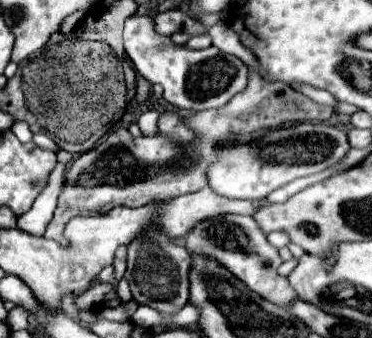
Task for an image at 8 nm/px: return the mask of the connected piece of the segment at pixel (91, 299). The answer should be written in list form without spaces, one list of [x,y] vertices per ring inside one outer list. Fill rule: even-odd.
[[[97,283],[90,287],[83,294],[75,297],[75,303],[81,310],[94,307],[103,302],[105,295],[113,291],[111,285],[107,283]]]

